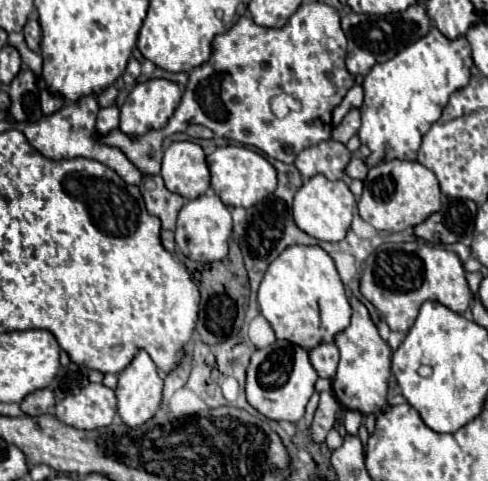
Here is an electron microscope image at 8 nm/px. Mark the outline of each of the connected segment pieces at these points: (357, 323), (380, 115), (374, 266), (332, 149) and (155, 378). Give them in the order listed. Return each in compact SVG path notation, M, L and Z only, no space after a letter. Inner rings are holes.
M354 296L350 304L354 310L352 322L334 338L334 344L340 350L340 362L338 362L336 376L332 380L332 392L340 402L340 406L344 406L346 410L358 410L362 414L378 412L388 404L386 392L388 392L388 380L392 376L392 370L390 370L392 350L388 342L382 340L376 324L368 314L368 308Z
M432 28L388 62L372 66L362 84L364 104L360 108L362 128L358 132L360 142L372 150L366 158L368 166L394 158L416 160L422 136L440 118L450 94L470 82L472 64L472 50L464 36L450 40L438 28Z
M424 242L382 244L364 262L360 288L362 288L362 294L386 318L388 326L398 332L408 332L412 328L418 316L418 310L426 300L440 302L458 314L464 314L472 300L470 286L466 282L464 266L460 258L450 250L430 246Z
M326 140L316 146L302 150L296 158L296 168L304 178L312 178L316 174L324 174L328 180L344 178L344 168L352 154L344 144L336 140Z
M138 350L118 376L118 414L128 426L140 426L154 416L162 400L162 376L146 350Z

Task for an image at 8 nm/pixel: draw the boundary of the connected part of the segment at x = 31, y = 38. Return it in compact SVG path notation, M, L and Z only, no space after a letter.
M28 20L28 22L26 22L26 26L24 26L24 40L26 40L26 44L28 44L28 48L30 48L30 50L40 52L42 30L40 30L38 20Z

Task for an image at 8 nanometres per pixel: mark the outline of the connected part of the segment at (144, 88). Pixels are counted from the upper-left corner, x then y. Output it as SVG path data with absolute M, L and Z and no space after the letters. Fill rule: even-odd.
M154 78L138 82L120 108L120 130L142 136L150 128L164 128L180 104L182 90L176 82Z

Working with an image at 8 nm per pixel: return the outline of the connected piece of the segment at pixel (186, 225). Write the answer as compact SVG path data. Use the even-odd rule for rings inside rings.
M212 192L188 200L178 214L176 228L176 248L190 260L196 262L216 262L228 254L228 240L232 234L230 208Z

